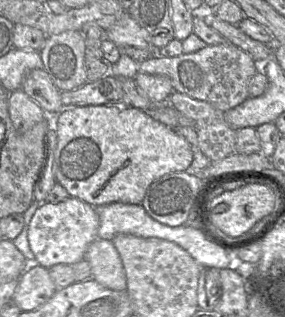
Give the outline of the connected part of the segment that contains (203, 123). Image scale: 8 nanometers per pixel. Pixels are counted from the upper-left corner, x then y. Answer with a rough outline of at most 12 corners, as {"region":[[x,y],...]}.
{"region":[[174,91],[169,103],[193,122],[211,161],[236,151],[224,112]]}

